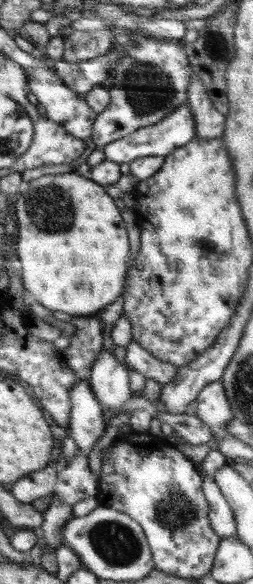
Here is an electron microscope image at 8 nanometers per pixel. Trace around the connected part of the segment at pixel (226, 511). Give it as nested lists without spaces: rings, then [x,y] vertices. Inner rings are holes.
[[[196,465],[202,480],[202,491],[206,501],[210,505],[208,518],[212,530],[220,538],[228,537],[236,533],[236,519],[234,519],[234,511],[230,508],[224,496],[220,493],[218,486],[213,482],[210,475],[206,475],[199,465]]]

